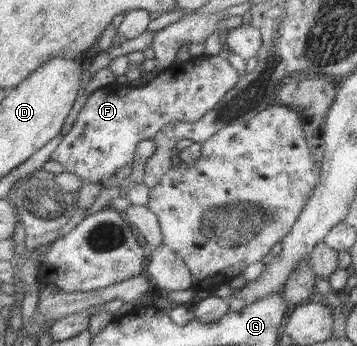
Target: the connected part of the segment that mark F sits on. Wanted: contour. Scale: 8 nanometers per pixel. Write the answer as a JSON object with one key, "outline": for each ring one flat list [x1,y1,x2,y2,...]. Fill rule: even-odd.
{"outline":[[194,56,188,60,173,61,164,70,140,86,130,87,124,83,104,85,92,91,77,114,71,129,63,136,62,141,51,152,50,159,60,163,62,169,80,177,85,183,100,183,111,178,121,166,131,168,134,149,141,139,152,139,157,130,166,123,174,121,192,122,199,119,206,111,212,110,215,104,235,85,240,76,226,60,216,56]]}

